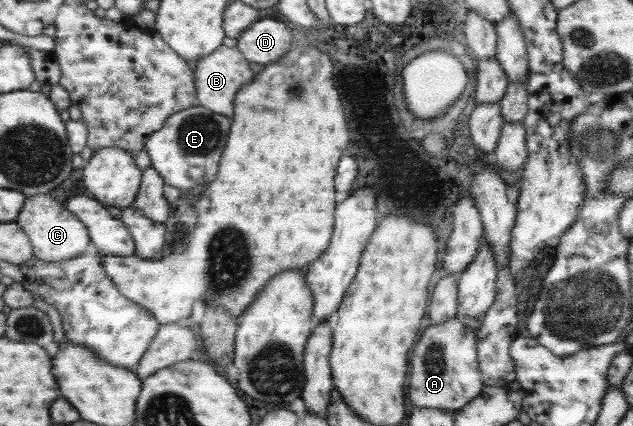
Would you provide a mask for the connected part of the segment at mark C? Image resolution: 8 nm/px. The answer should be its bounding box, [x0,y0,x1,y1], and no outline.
[16,194,91,262]

